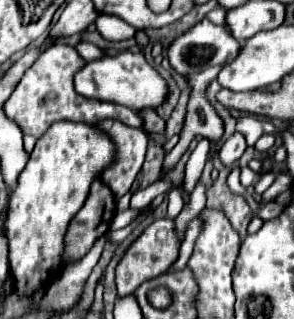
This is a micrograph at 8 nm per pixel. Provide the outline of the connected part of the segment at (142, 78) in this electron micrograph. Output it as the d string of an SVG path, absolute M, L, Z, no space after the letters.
M120 51L118 55L102 55L100 59L88 61L74 75L74 89L76 89L76 93L80 93L84 97L112 101L112 103L130 107L134 111L154 109L166 97L166 81L144 59L142 53L130 53L130 51Z

